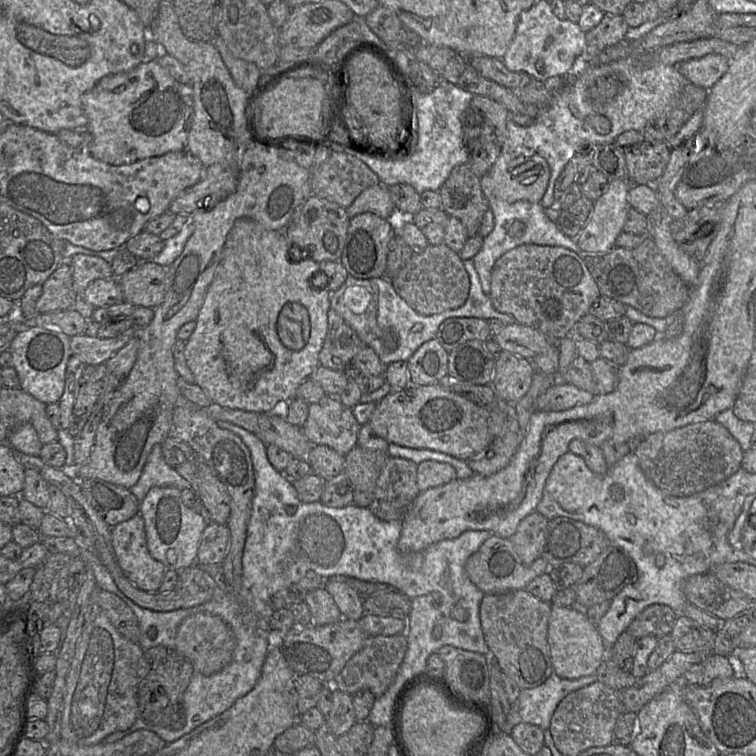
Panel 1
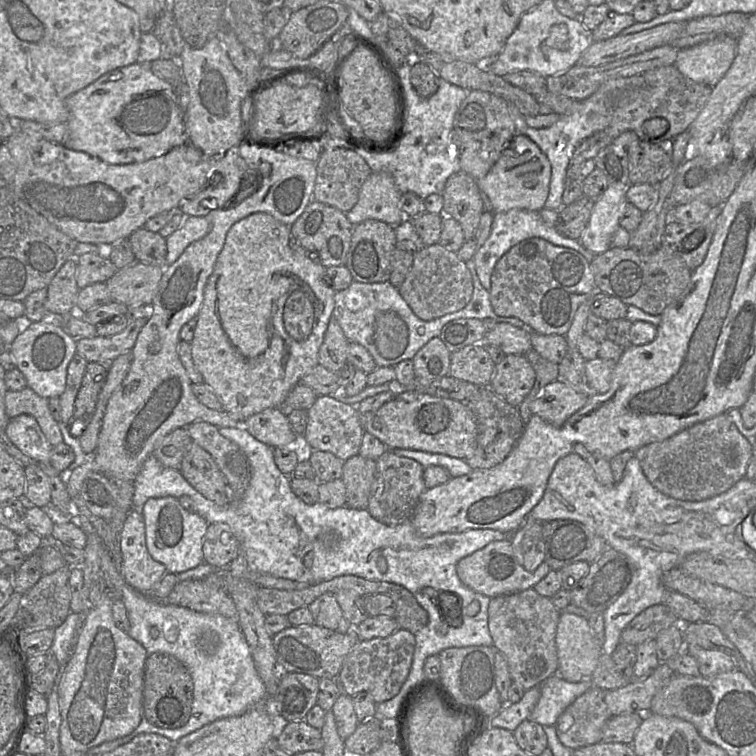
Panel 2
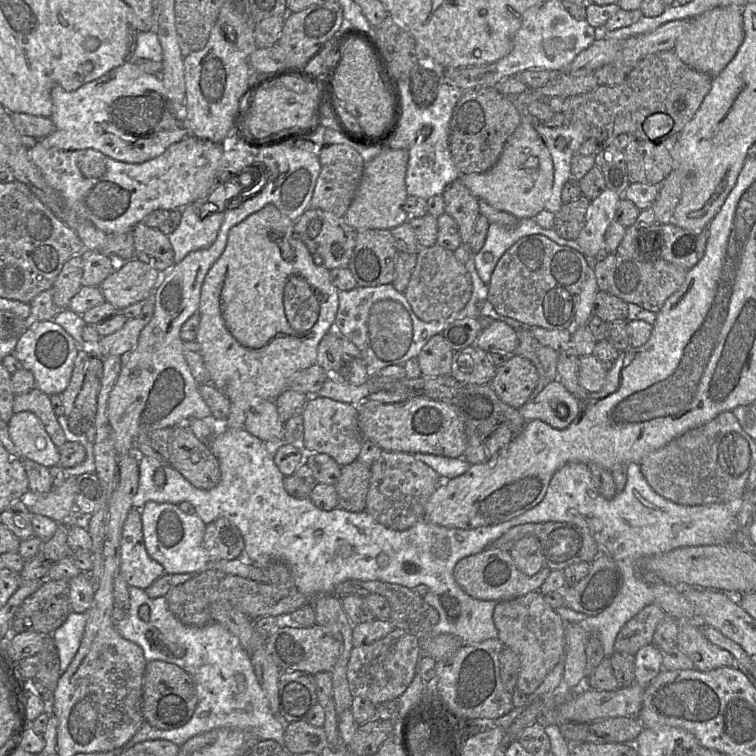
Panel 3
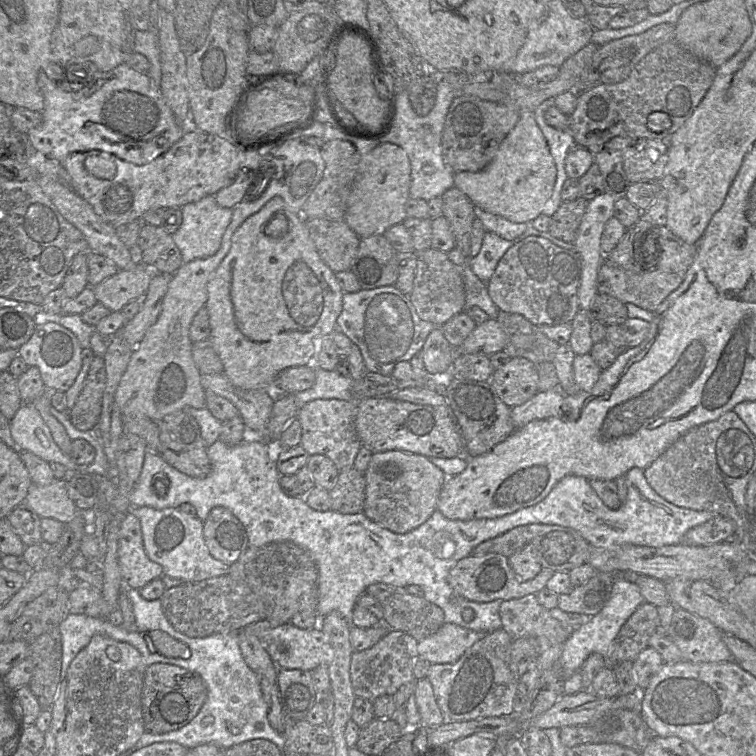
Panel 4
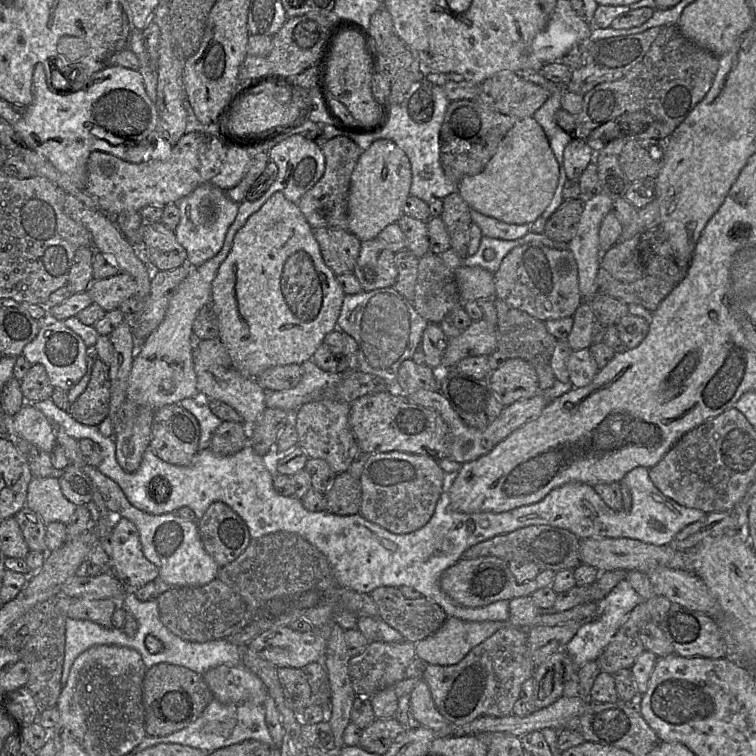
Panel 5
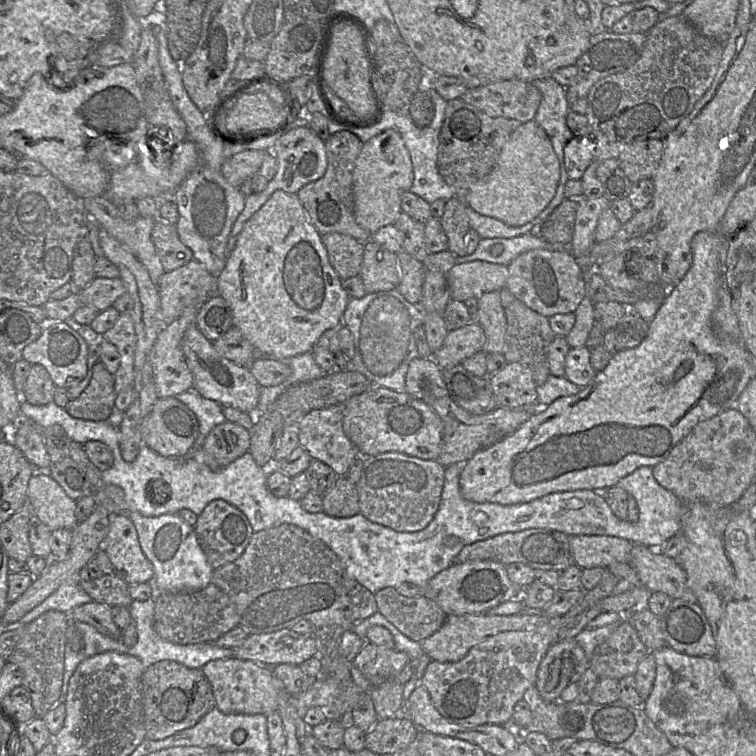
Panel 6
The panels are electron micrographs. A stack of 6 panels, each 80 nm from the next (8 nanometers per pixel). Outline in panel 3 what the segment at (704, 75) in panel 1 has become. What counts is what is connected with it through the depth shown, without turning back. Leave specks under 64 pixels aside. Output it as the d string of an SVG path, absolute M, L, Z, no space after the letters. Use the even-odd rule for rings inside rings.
M717 7L689 19L677 38L674 52L691 68L714 78L735 57L744 37L742 7Z

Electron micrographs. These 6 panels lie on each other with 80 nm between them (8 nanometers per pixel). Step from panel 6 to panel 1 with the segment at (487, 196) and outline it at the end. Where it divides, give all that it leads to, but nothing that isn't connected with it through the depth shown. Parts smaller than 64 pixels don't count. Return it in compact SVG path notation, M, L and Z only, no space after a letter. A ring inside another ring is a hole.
M516 147L501 151L488 174L497 198L509 203L519 200L540 203L548 186L550 169L547 161L536 152L526 147Z

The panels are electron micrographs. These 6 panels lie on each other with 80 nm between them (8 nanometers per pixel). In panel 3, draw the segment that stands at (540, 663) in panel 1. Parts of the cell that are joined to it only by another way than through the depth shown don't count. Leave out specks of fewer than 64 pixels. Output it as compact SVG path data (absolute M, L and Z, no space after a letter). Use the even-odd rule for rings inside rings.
M539 591L497 602L493 610L493 622L498 631L497 638L504 648L510 648L520 657L516 688L526 695L532 694L563 658L566 623Z

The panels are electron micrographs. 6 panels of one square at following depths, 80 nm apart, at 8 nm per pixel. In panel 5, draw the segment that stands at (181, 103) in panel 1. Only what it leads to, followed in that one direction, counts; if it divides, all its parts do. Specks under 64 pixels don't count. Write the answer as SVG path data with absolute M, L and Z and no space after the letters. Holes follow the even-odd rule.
M38 63L34 67L33 100L23 116L12 125L28 148L44 156L56 169L85 188L87 161L93 151L136 164L151 159L153 139L162 135L161 121L138 70L108 66L92 74L88 83L77 92L65 92L62 77L65 76L48 84L43 65Z

